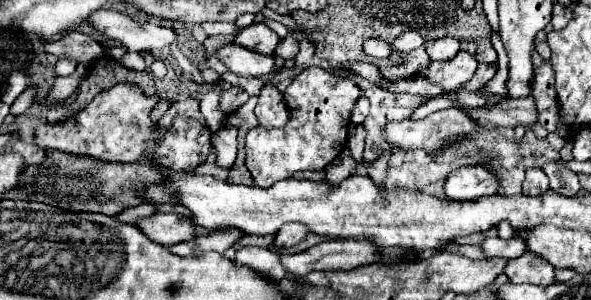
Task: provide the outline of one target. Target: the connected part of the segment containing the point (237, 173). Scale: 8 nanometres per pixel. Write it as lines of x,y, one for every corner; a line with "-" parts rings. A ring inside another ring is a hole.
240,137
240,147
238,147
238,157
236,157
236,163
234,167
230,169
228,173
228,179
226,183
240,183
240,185
252,185
252,175
250,171
246,169
246,157
244,157
244,147
242,147
242,137

